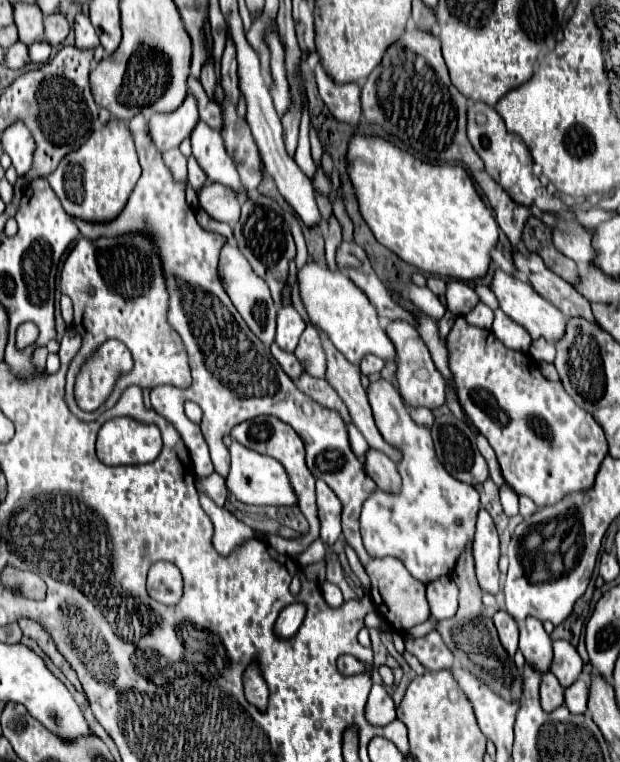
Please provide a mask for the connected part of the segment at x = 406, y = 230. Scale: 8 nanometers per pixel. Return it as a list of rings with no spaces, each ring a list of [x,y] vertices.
[[[354,136],[348,146],[348,172],[356,188],[360,212],[382,246],[432,276],[456,280],[476,280],[486,276],[492,260],[490,252],[498,244],[500,228],[462,166],[424,164],[382,138]]]

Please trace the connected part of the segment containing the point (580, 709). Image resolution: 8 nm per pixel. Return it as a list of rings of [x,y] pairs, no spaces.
[[[578,678],[578,682],[574,682],[574,686],[568,686],[566,694],[564,694],[564,704],[568,706],[568,710],[572,714],[584,714],[588,708],[586,706],[588,704],[588,684]]]

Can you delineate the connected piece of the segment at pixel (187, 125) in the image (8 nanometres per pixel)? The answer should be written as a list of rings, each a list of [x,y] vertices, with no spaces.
[[[192,94],[186,96],[182,106],[170,114],[152,114],[150,116],[150,136],[160,152],[178,148],[178,144],[188,138],[198,124],[198,106]]]

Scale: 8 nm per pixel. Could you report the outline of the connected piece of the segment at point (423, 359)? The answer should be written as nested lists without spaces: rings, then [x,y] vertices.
[[[390,322],[386,326],[388,338],[396,346],[396,364],[398,364],[398,384],[400,384],[400,394],[406,402],[406,406],[426,406],[430,410],[440,408],[446,400],[446,380],[442,374],[438,374],[430,352],[426,350],[424,340],[420,338],[418,330],[410,326],[410,322]]]

